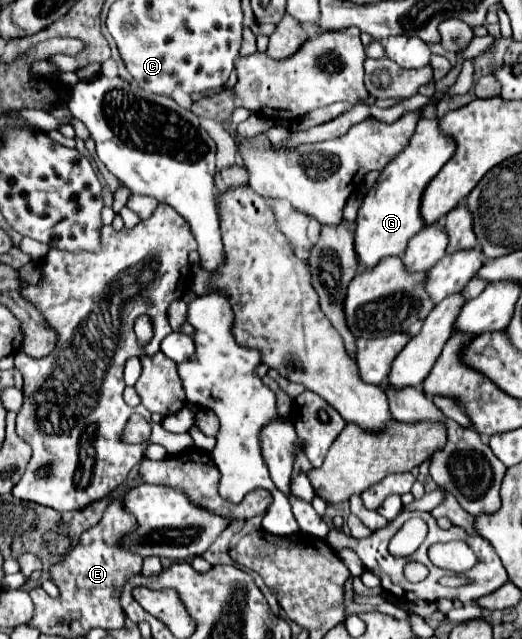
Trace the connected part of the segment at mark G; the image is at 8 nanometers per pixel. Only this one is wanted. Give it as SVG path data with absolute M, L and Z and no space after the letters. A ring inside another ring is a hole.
M421 119L409 145L387 163L381 171L373 189L365 195L359 215L357 215L357 231L355 231L355 249L359 255L359 263L363 269L375 267L383 257L403 255L407 243L413 235L417 235L425 221L421 217L421 197L429 181L439 173L439 169L453 157L457 143L439 129L439 119Z

